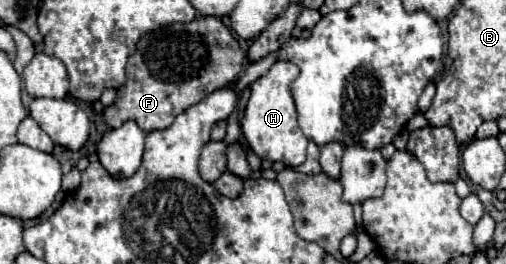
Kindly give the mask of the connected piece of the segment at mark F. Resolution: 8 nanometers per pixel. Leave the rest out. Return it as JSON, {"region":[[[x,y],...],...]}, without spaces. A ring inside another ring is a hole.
{"region":[[[196,16],[192,22],[174,22],[170,26],[164,26],[160,30],[154,30],[150,34],[144,34],[138,44],[136,52],[128,58],[126,64],[126,84],[118,88],[118,98],[114,104],[106,106],[102,112],[102,120],[108,128],[120,128],[126,120],[134,120],[144,132],[164,130],[174,122],[174,112],[180,114],[188,106],[200,102],[208,94],[216,92],[218,88],[230,84],[236,80],[244,64],[244,54],[234,40],[232,32],[222,24],[220,18],[214,16]]]}

